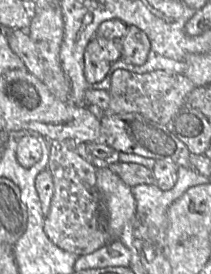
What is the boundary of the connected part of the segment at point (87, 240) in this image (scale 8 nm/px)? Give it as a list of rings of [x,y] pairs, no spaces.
[[[51,141],[46,170],[50,172],[54,193],[50,210],[44,221],[44,232],[59,248],[84,256],[109,242],[104,216],[102,194],[97,183],[98,168],[77,152],[76,141]]]

